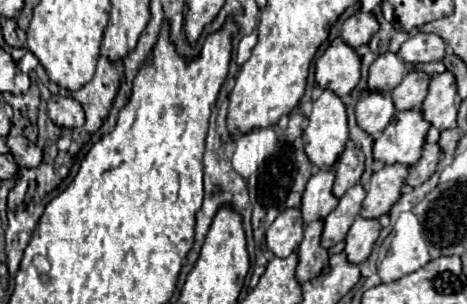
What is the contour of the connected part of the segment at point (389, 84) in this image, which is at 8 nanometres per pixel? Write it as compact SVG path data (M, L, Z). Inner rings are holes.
M394 52L380 54L370 66L368 88L378 92L392 92L406 76L406 64Z

